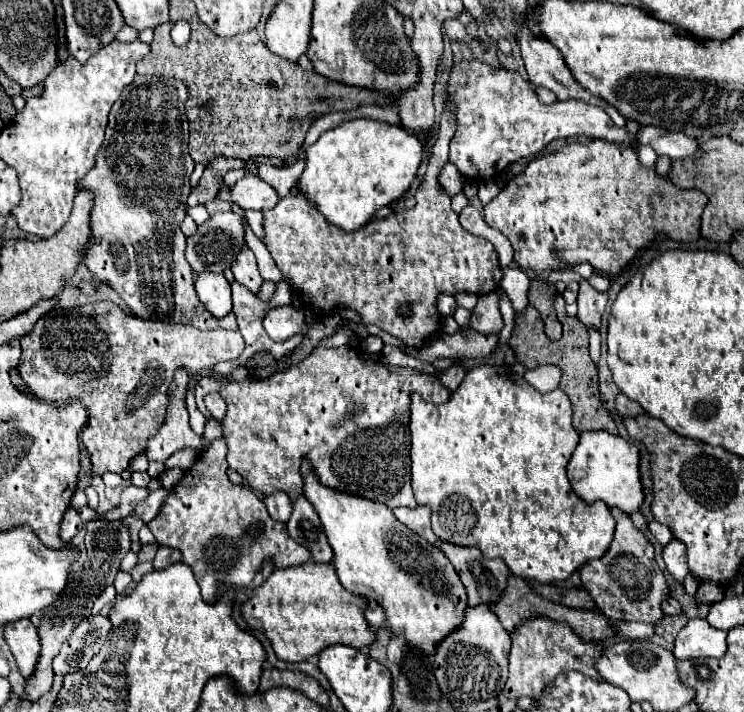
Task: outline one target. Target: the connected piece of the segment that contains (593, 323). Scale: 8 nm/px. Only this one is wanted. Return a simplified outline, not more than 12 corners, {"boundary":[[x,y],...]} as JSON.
{"boundary":[[587,280],[579,288],[577,318],[599,332],[607,294]]}

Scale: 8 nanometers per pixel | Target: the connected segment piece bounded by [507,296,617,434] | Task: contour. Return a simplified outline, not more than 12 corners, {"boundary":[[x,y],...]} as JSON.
{"boundary":[[555,298],[553,342],[533,306],[515,314],[509,346],[525,368],[553,364],[577,432],[617,434],[597,392],[589,332]]}

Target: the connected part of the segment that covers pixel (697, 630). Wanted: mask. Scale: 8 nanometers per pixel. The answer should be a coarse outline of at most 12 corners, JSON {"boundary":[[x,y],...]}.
{"boundary":[[693,618],[677,634],[675,658],[721,658],[727,632]]}

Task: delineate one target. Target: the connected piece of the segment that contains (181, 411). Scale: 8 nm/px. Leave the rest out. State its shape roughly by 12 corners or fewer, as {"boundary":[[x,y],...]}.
{"boundary":[[175,374],[167,420],[149,440],[145,456],[165,462],[191,446],[199,452],[201,436],[189,426],[185,384]]}

